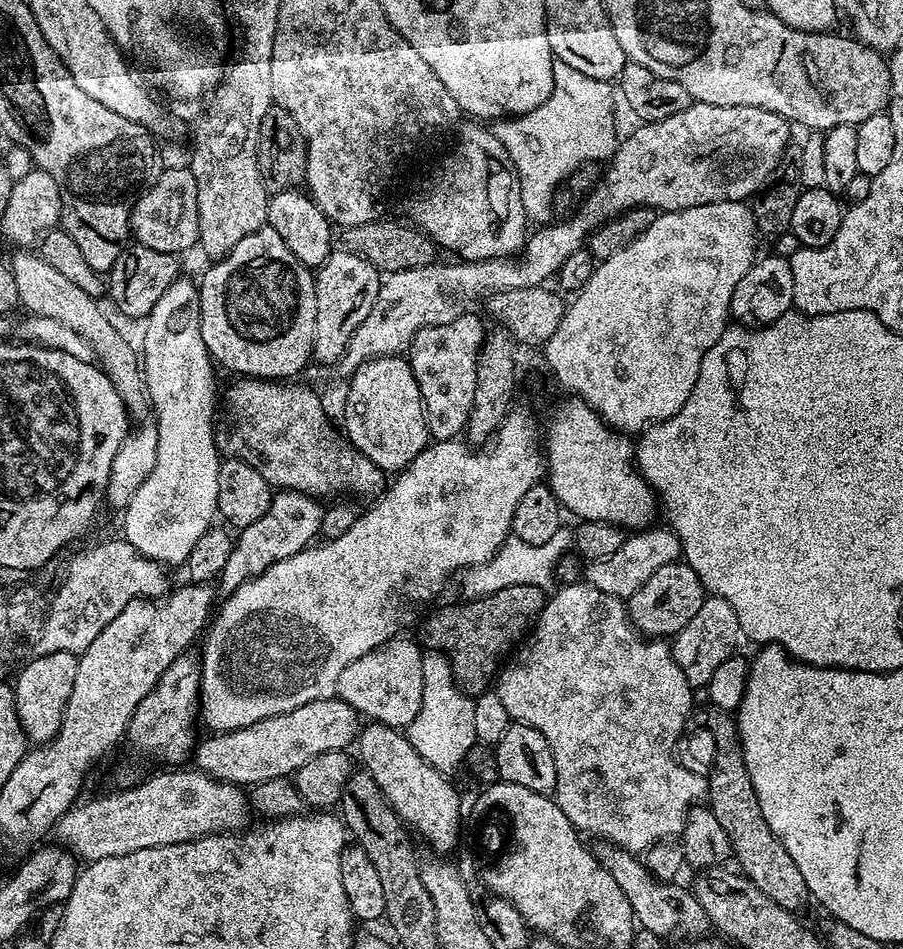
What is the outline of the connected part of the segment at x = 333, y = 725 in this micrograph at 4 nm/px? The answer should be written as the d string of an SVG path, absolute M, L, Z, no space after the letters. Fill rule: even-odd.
M345 700L306 702L306 706L298 706L298 710L259 720L249 728L212 734L209 740L201 739L194 749L195 767L218 780L255 786L270 779L291 777L297 768L318 754L351 749L351 744L353 747L357 743L361 727L361 717Z

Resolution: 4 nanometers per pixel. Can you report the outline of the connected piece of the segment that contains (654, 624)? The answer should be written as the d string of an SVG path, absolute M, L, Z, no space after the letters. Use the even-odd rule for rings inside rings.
M677 562L662 566L658 574L653 574L646 586L639 588L626 601L628 619L637 632L648 638L672 638L698 614L706 598L706 585L694 574L687 562Z

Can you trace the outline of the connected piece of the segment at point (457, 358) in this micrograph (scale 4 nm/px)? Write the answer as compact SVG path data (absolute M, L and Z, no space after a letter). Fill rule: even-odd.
M458 314L454 322L442 326L419 328L413 336L411 347L406 352L406 359L412 366L412 373L418 382L418 390L424 403L424 418L428 421L428 434L433 441L450 440L459 437L467 429L468 415L474 402L474 386L478 382L478 360L480 348L484 345L486 327L476 316Z

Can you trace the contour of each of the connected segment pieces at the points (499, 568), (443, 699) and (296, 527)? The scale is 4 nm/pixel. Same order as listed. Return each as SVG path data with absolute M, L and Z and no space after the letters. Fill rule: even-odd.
M561 526L558 534L550 537L550 542L542 542L542 546L530 546L519 542L505 542L496 551L491 560L486 564L479 565L475 570L469 571L464 580L465 597L468 600L478 600L481 596L487 596L489 592L497 592L506 586L515 584L533 584L539 588L547 589L552 576L557 575L557 565L560 557L565 555L573 547L574 532L571 527Z
M425 651L422 655L422 706L418 718L409 724L406 735L410 746L422 754L434 770L453 774L468 759L468 752L478 743L474 734L473 697L467 696L452 678L452 667L442 652Z
M277 491L270 502L270 510L266 510L266 514L258 518L258 522L250 522L250 526L239 529L233 541L229 561L218 577L219 593L221 590L224 596L232 595L245 582L260 576L278 561L300 552L313 541L311 539L314 536L319 537L325 511L320 504L317 497L301 492Z

